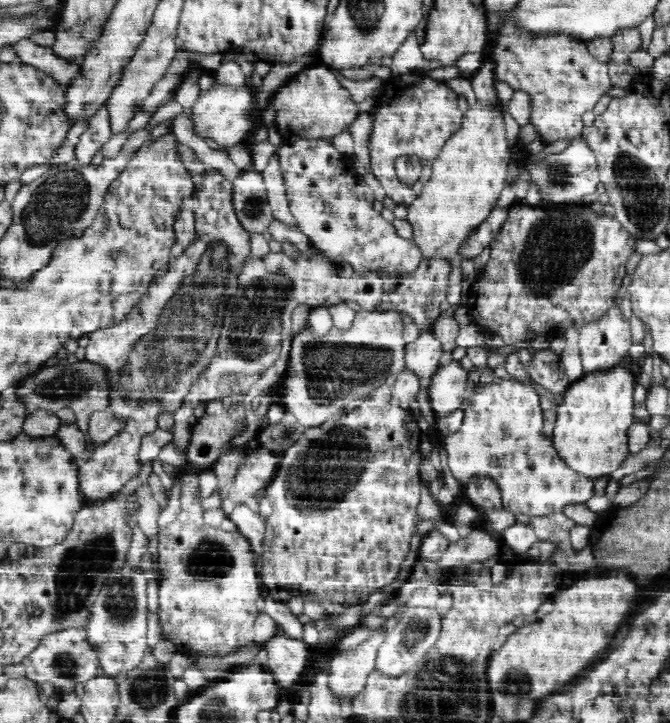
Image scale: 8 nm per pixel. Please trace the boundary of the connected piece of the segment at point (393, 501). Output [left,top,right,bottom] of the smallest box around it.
[260,381,422,604]

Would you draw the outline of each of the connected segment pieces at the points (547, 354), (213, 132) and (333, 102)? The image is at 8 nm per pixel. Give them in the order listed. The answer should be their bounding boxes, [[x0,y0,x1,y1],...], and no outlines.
[[528,349,573,395],[191,85,262,145],[271,64,364,142]]

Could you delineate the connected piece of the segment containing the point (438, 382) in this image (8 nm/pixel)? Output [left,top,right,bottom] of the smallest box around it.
[428,360,472,417]

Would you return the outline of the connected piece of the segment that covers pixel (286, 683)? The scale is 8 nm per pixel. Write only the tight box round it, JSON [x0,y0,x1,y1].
[264,632,311,689]

